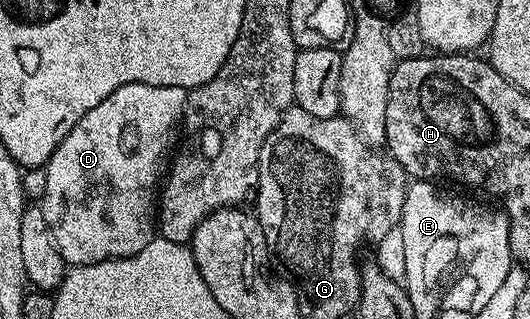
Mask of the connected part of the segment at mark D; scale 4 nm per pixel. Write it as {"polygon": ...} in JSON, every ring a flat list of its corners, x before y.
{"polygon":[[130,83,126,87,118,87,114,95,102,99,98,107,86,111,70,135,62,139,43,170,42,208,46,223,50,223,54,231,65,266,93,265,99,261,133,257,152,241,158,229,158,190,174,153,172,144,184,119,187,98,188,94,182,87]]}

